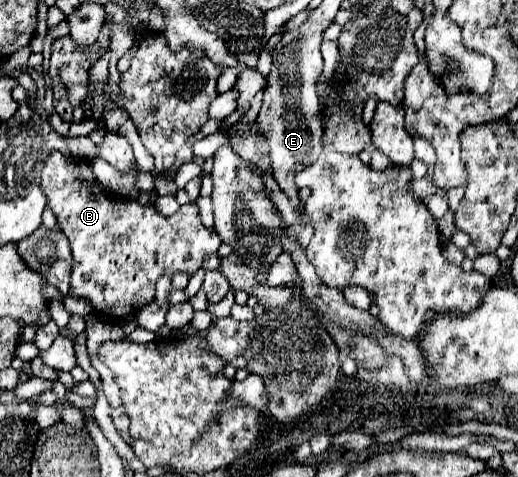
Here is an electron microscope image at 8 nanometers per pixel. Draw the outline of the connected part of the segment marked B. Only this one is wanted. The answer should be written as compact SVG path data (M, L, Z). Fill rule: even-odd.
M59 153L47 159L41 189L51 203L59 229L71 243L71 295L87 299L97 313L113 319L131 317L143 305L151 303L155 283L161 275L195 275L203 259L217 253L221 245L215 229L207 229L201 223L195 203L183 205L171 217L163 217L155 205L141 205L101 193L95 183L89 183L87 163L59 159ZM127 245L133 245L133 249L125 249Z

